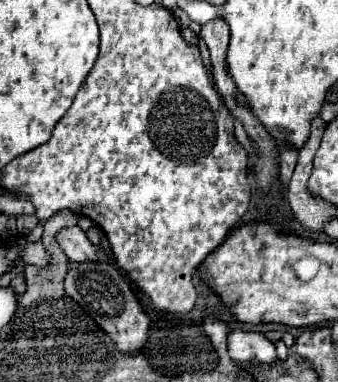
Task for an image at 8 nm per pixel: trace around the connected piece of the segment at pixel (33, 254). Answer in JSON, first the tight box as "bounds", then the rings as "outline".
{"bounds":[18,243,48,265],"outline":[[[32,243],[24,249],[22,257],[18,261],[24,261],[24,263],[34,263],[34,265],[46,265],[48,263],[48,253],[44,251],[42,243]]]}

